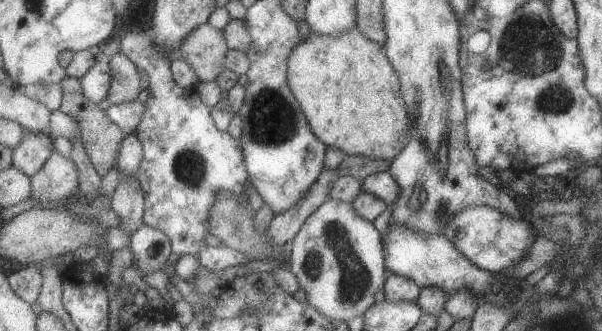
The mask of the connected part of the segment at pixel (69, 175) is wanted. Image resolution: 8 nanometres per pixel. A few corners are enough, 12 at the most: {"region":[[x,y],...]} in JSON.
{"region":[[57,150],[30,179],[40,205],[65,205],[79,188],[73,159]]}

